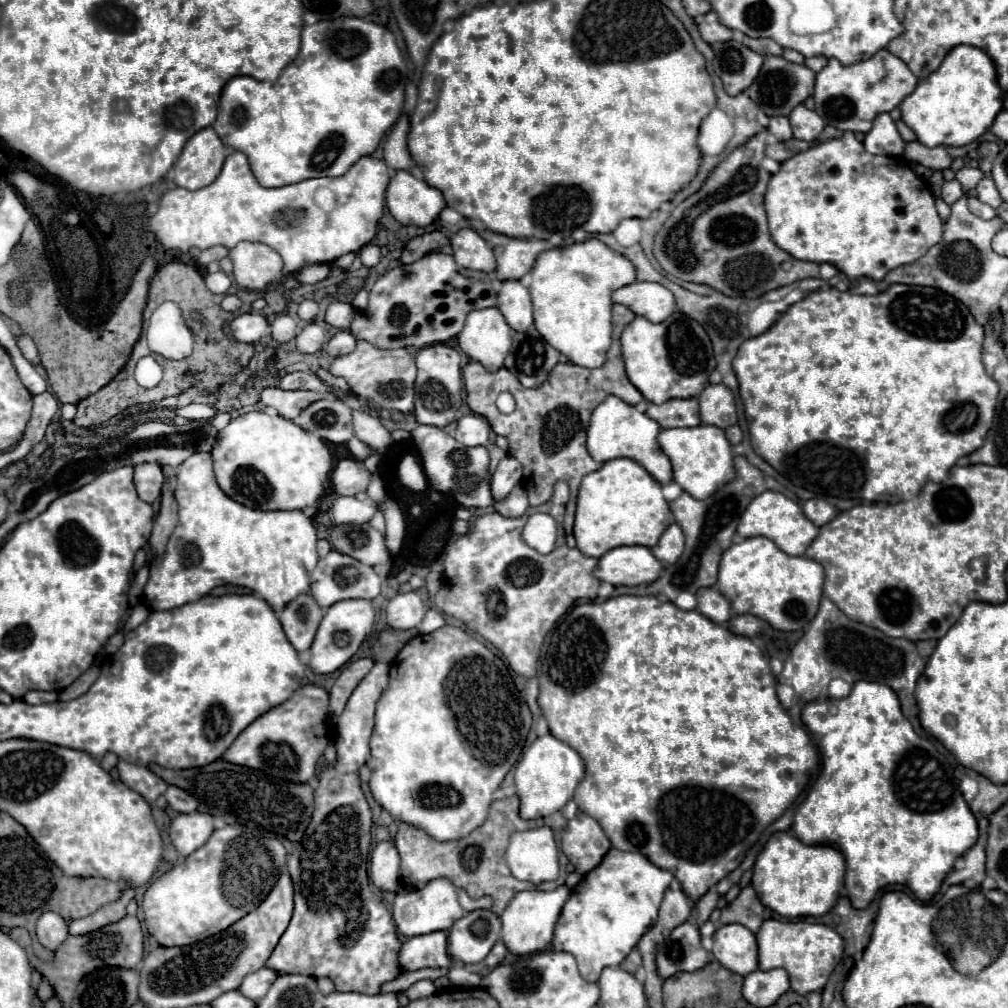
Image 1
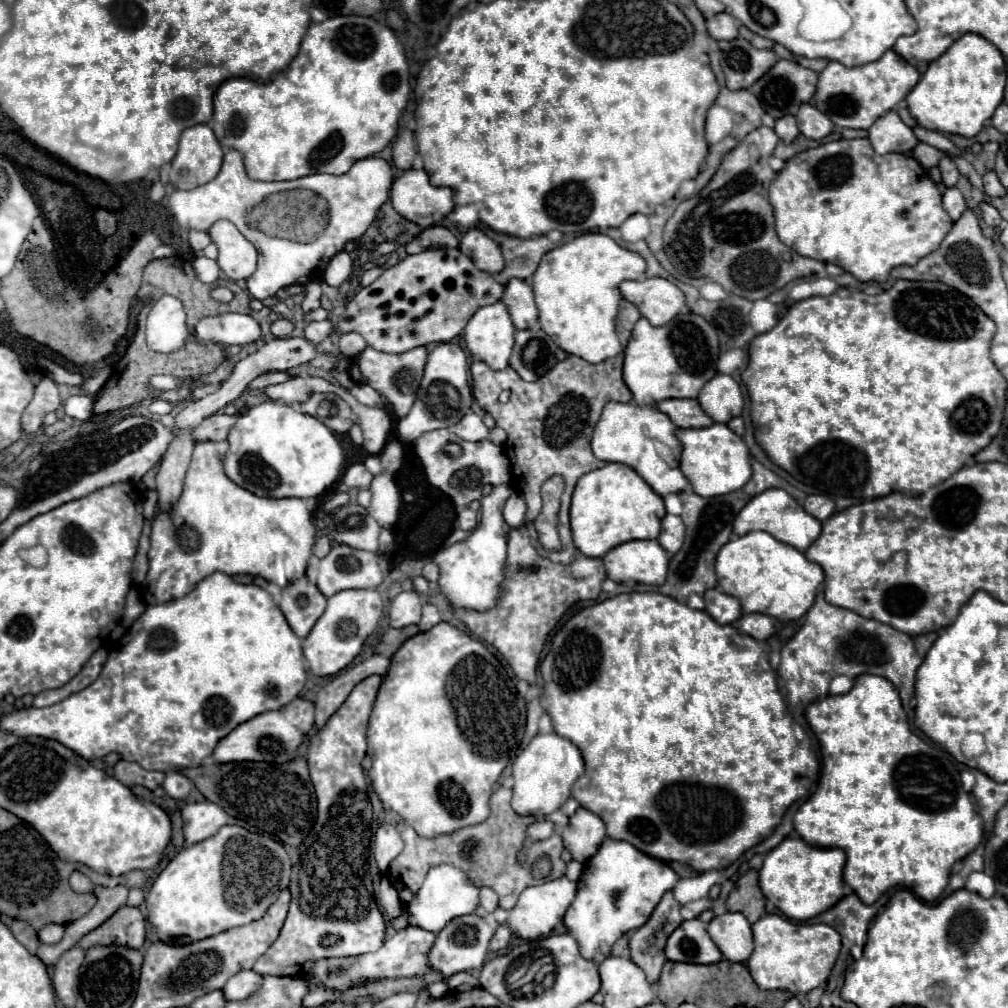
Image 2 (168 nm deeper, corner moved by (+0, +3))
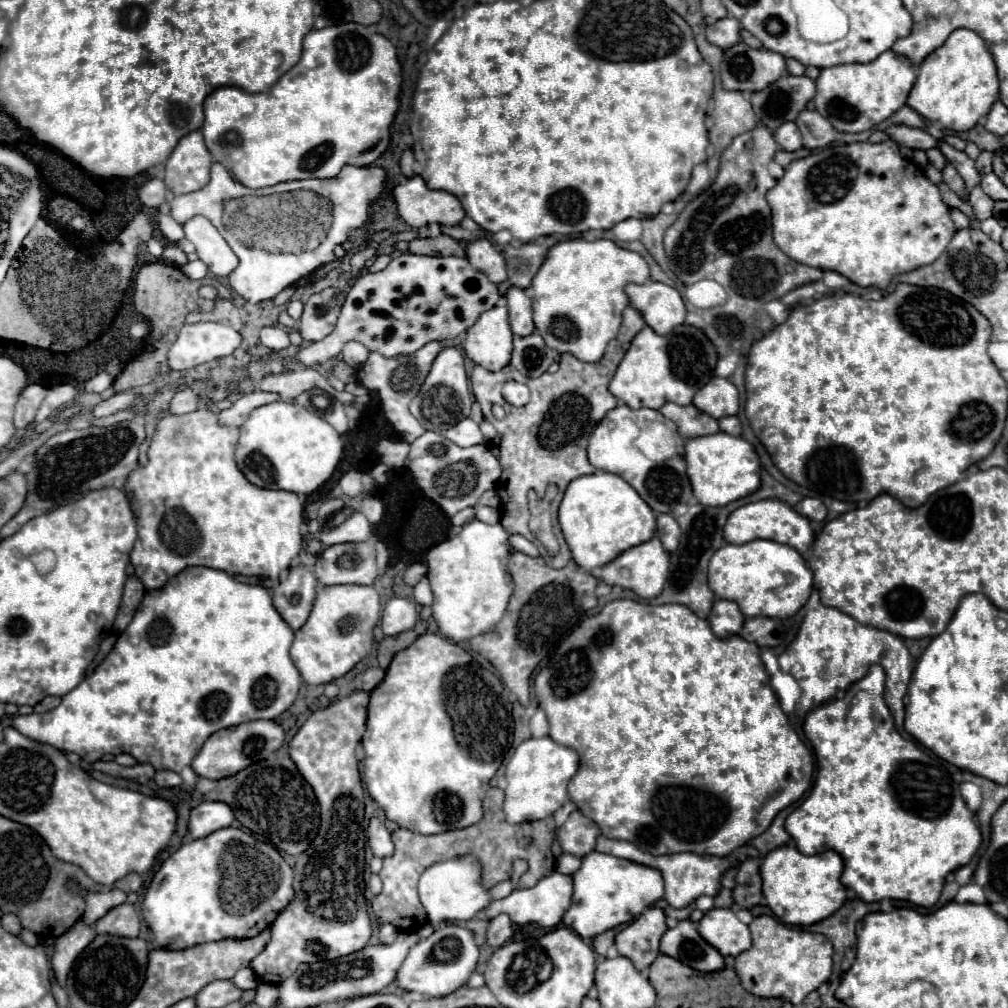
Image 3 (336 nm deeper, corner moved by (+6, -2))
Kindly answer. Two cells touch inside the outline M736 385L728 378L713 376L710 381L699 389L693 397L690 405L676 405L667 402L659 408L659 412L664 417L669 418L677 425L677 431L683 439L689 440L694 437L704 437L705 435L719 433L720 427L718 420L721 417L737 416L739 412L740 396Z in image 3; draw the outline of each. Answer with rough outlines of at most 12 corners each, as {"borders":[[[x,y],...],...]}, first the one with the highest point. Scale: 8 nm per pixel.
{"borders":[[[713,376],[692,400],[702,413],[737,416],[740,396],[728,378]],[[667,402],[658,411],[683,439],[719,433],[718,419],[695,405]]]}

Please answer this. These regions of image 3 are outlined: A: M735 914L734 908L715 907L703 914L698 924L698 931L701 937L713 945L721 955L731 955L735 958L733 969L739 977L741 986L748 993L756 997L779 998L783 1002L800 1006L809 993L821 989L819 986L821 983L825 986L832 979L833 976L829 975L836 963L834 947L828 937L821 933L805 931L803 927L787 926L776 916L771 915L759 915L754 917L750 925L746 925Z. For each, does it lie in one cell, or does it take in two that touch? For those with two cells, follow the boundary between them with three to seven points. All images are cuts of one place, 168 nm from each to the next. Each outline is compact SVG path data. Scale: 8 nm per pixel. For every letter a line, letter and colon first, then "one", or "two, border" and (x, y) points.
A: two, border (748, 925), (751, 935), (750, 947), (743, 952), (739, 952), (734, 957)

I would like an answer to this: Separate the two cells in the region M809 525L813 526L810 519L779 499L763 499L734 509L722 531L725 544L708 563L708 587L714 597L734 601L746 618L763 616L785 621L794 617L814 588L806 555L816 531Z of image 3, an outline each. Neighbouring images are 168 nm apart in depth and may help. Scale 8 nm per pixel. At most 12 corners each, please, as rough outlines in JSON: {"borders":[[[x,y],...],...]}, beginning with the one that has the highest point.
{"borders":[[[770,498],[734,509],[726,544],[754,539],[807,555],[816,533],[810,519]],[[758,538],[708,563],[716,599],[785,621],[814,588],[806,555]]]}

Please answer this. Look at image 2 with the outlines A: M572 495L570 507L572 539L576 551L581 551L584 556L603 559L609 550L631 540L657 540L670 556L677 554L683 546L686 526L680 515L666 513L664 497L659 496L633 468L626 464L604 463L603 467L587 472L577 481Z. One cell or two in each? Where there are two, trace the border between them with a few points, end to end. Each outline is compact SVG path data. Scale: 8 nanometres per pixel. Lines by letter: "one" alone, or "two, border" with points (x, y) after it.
A: two, border (666, 513), (660, 520), (660, 531), (656, 539)

